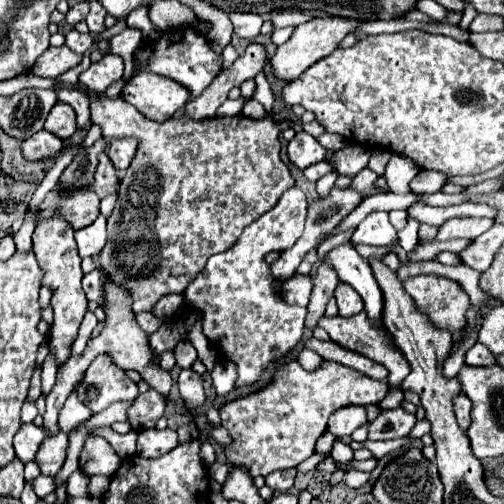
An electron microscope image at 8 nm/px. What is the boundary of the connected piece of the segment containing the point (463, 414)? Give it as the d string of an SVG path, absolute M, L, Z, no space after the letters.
M459 392L459 396L453 398L453 410L455 410L459 426L463 430L469 428L469 422L471 422L471 416L469 416L471 414L471 400L463 392Z

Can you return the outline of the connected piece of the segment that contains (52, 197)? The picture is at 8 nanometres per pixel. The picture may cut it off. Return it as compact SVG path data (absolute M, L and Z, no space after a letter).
M55 186L39 206L37 216L49 216L53 208L61 208L63 216L73 224L75 230L79 230L89 226L97 218L99 198L91 188L87 188L85 192L75 192L65 196L61 194L59 186Z

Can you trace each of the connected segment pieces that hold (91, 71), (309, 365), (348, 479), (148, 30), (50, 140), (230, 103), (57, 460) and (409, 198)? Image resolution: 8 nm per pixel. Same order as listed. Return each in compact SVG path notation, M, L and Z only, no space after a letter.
M117 54L103 56L99 62L93 62L83 74L79 74L79 82L85 84L91 92L105 92L113 82L123 76L123 58Z
M301 350L299 352L299 364L305 368L305 370L313 370L313 368L317 368L317 364L321 364L321 356L317 354L317 352L313 352L313 350Z
M352 470L346 472L343 481L351 488L357 489L368 482L370 473Z
M147 6L135 8L135 10L127 16L127 26L143 30L145 38L153 38L155 34L159 36L159 30L155 30L155 26L149 22L149 10L147 10Z
M45 128L35 132L31 138L21 142L21 152L27 160L41 160L45 156L51 156L55 152L59 152L63 148L61 138L53 136L51 132L47 132Z
M240 96L236 100L227 99L217 110L217 117L231 117L239 115L242 111L242 108L245 104L245 100Z
M55 434L41 442L35 460L37 460L37 466L43 476L57 476L57 472L61 470L61 466L65 462L67 446L69 446L67 434Z
M389 192L389 194L377 194L377 196L369 196L367 200L363 200L335 230L333 230L333 234L329 234L329 236L323 236L325 240L329 240L329 238L333 238L335 234L339 234L339 232L345 232L345 230L349 230L349 228L353 228L353 226L357 226L369 212L373 212L373 210L405 210L405 208L409 208L411 204L415 204L415 194L405 194L405 196L399 196L399 194L393 194L393 192Z

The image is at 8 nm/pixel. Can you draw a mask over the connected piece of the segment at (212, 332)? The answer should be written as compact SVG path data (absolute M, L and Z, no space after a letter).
M293 186L269 212L245 226L239 240L227 252L213 254L197 280L183 292L187 304L195 304L201 310L203 332L209 342L237 364L239 378L235 386L257 382L261 370L271 360L285 356L301 340L307 308L289 306L273 292L273 276L269 276L269 266L263 262L263 256L273 250L291 248L303 232L305 216L305 194Z

